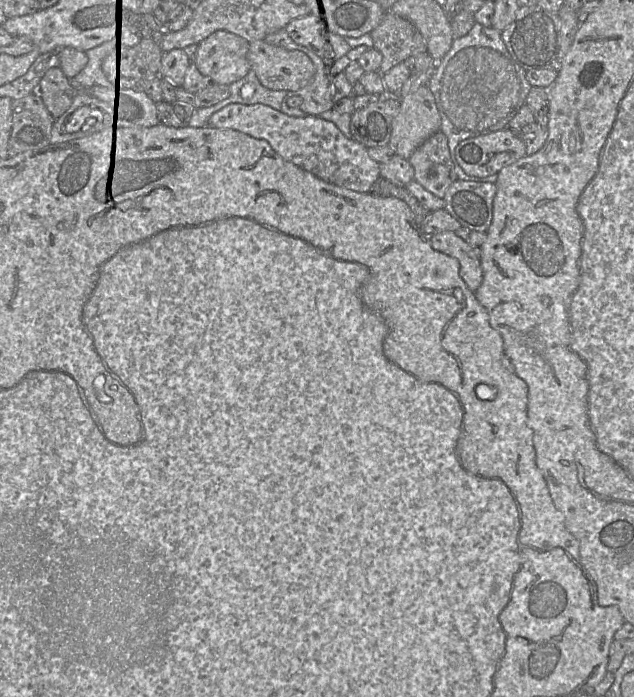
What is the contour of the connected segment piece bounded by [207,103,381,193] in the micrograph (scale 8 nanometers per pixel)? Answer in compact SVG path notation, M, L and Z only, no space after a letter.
M232 103L215 112L208 125L233 129L256 139L266 140L284 160L312 173L318 178L360 193L369 193L380 176L380 164L368 154L368 148L347 138L332 122L319 116L294 117L264 104Z

